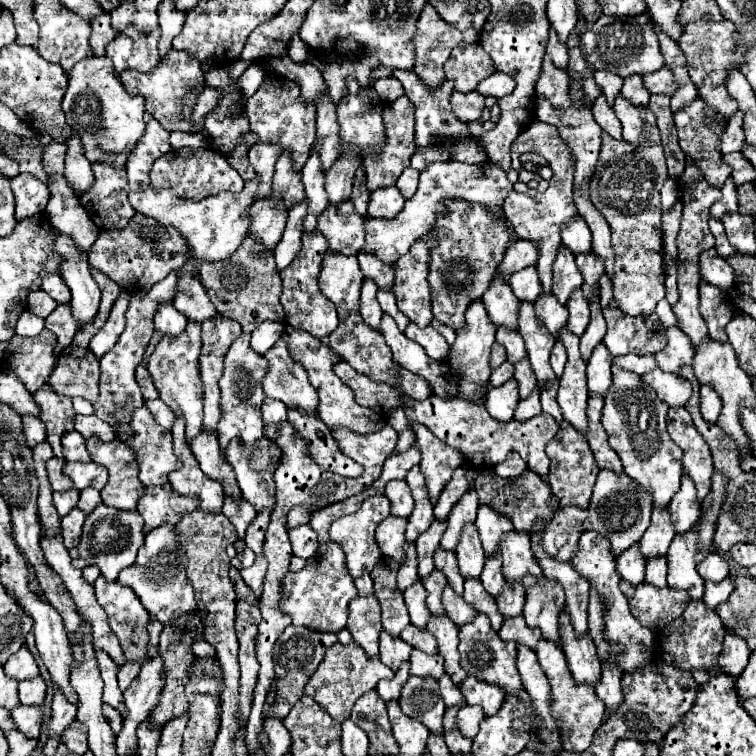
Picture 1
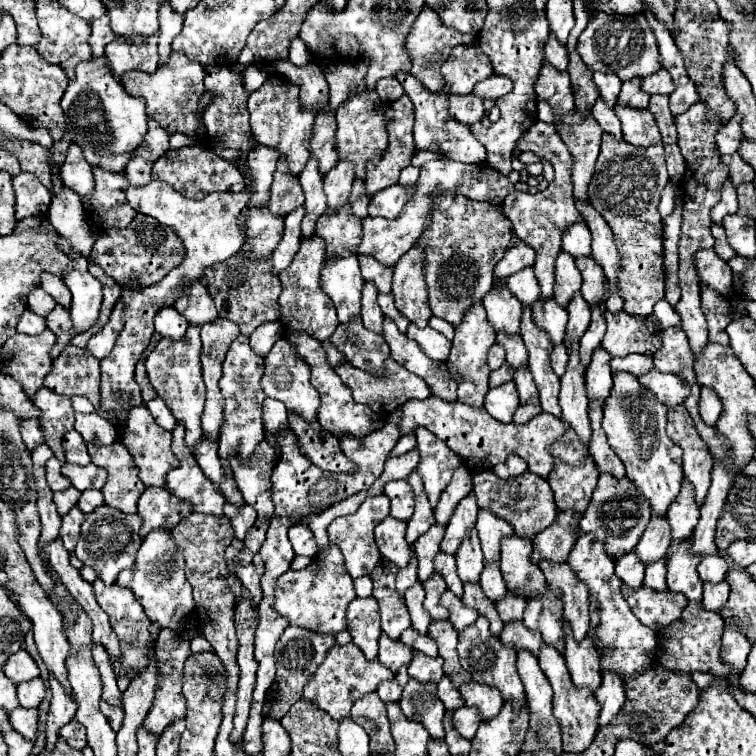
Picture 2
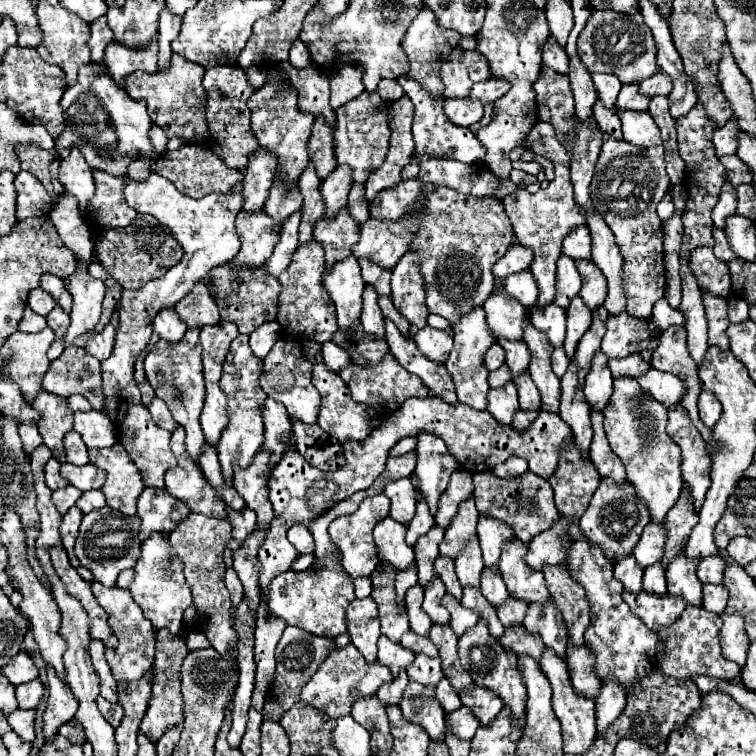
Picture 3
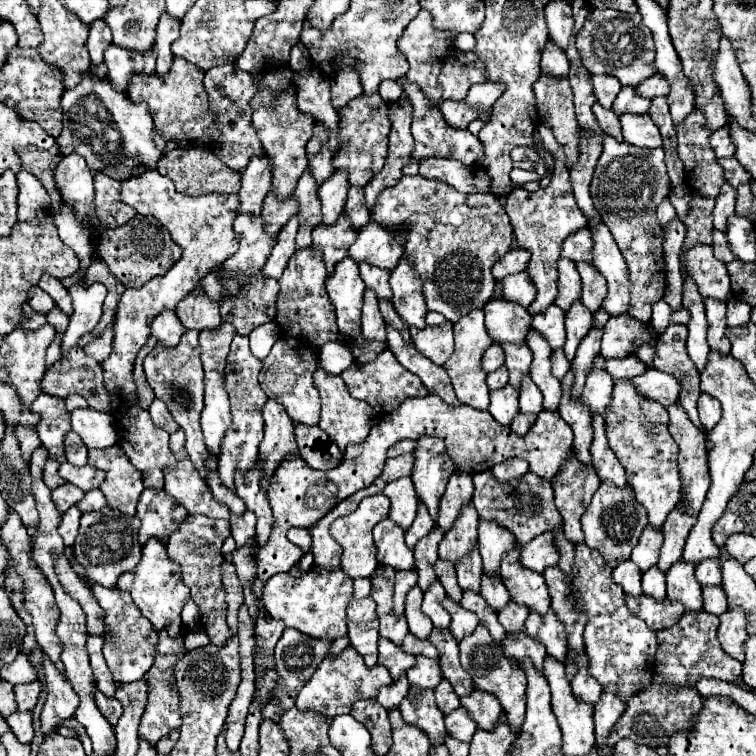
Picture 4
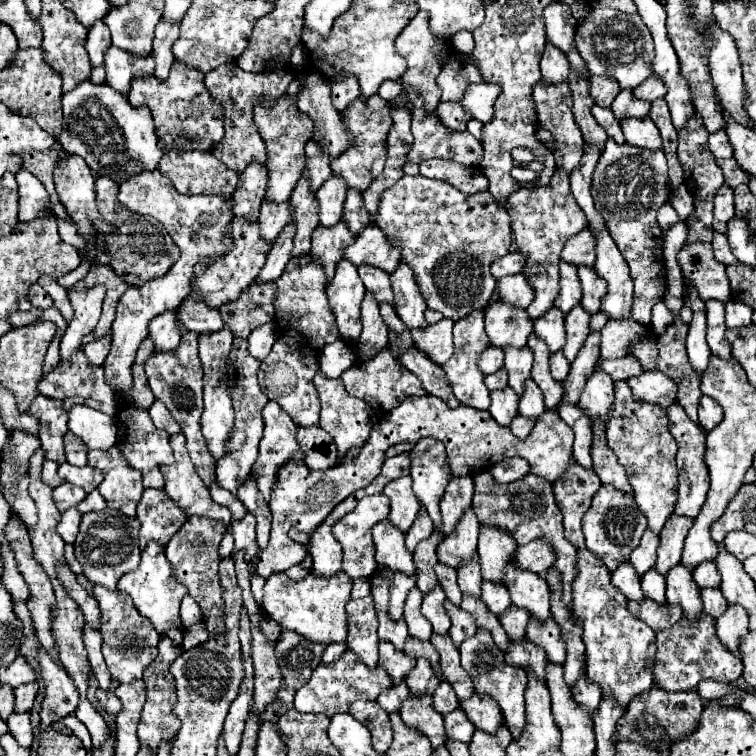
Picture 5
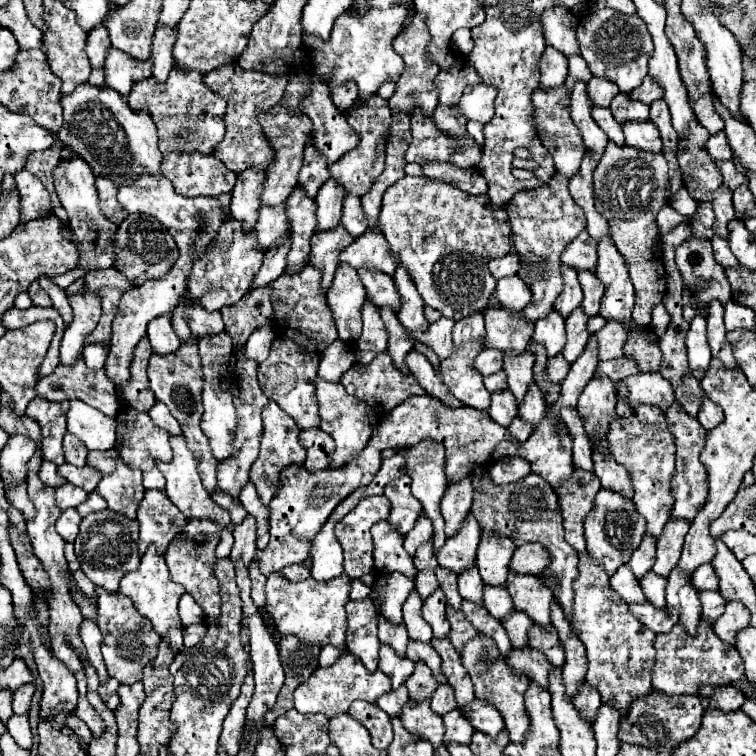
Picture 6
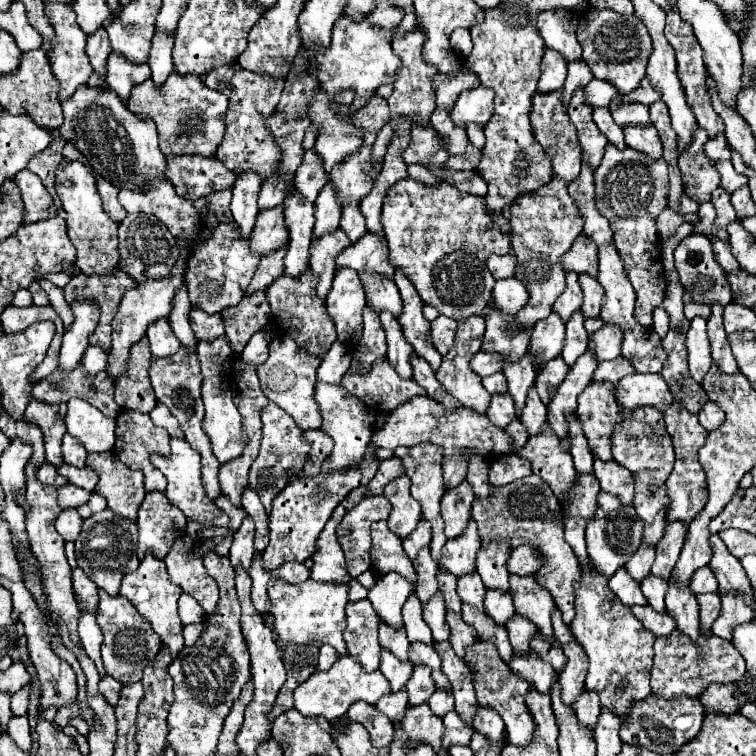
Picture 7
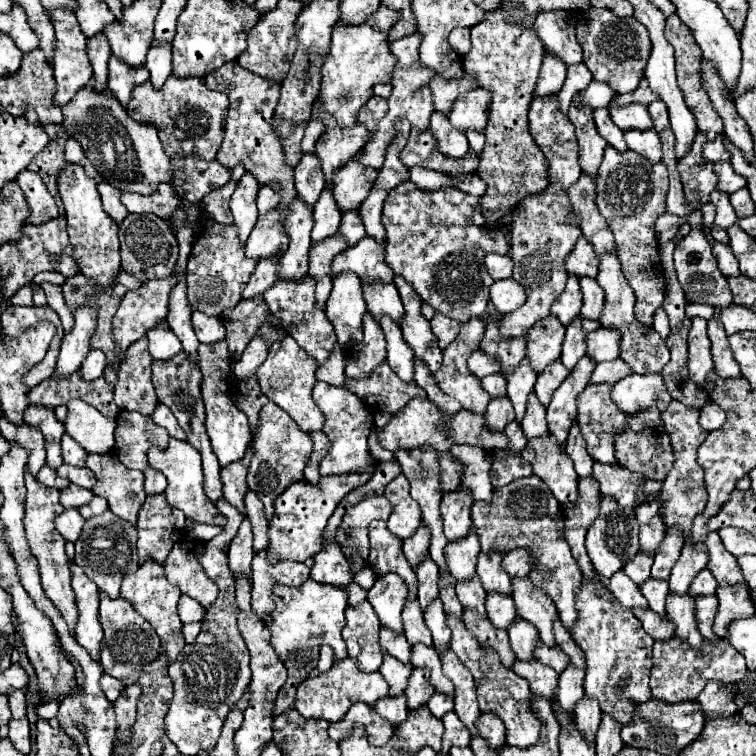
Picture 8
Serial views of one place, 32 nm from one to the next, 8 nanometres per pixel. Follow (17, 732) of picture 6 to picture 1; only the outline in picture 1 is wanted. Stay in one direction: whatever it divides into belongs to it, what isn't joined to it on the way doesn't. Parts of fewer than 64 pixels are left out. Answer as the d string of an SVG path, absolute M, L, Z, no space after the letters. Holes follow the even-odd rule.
M18 706L12 710L12 720L16 728L26 734L28 738L38 738L40 736L40 718L42 718L42 708L24 708Z

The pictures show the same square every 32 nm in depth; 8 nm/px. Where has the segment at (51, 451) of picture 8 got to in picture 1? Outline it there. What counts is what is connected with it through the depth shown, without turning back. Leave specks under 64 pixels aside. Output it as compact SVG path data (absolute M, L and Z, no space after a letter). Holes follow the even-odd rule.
M44 384L40 388L40 392L36 392L34 402L42 410L40 420L46 424L46 442L52 446L56 458L64 458L60 438L64 432L74 430L76 412L72 408L72 400L68 396L60 396L60 394L52 392L52 388L48 388Z

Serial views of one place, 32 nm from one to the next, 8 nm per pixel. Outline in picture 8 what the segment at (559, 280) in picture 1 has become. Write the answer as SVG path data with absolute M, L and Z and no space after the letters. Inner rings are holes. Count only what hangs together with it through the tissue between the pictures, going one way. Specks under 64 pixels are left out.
M568 276L564 292L554 300L550 314L556 316L562 326L568 326L576 316L580 316L580 286L574 276Z

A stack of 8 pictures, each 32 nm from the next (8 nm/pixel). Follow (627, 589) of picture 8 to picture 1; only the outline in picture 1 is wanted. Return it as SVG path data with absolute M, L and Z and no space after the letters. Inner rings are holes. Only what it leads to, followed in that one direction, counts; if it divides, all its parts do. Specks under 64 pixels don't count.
M636 546L628 548L628 552L624 552L624 556L616 558L616 570L618 570L620 578L630 582L632 586L638 586L644 582L644 568L646 568L646 562L642 560L640 550Z

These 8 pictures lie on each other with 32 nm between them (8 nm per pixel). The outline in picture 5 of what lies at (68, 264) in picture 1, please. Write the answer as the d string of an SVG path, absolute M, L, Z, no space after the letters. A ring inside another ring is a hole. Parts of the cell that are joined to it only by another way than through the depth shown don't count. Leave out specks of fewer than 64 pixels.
M90 288L84 292L70 290L68 294L74 308L74 318L68 324L66 334L62 336L62 344L60 344L62 362L70 362L72 354L82 346L82 338L96 328L102 312L104 288Z

